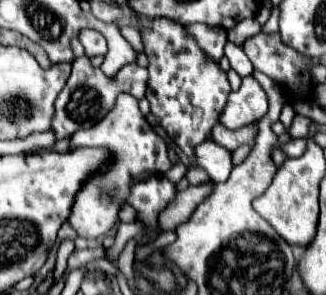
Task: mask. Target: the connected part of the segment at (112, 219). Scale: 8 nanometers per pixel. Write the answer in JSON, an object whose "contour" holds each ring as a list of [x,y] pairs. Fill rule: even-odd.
{"contour":[[[119,96],[115,108],[99,124],[75,132],[69,138],[69,144],[71,144],[69,148],[81,148],[81,146],[107,148],[113,154],[107,168],[85,180],[81,190],[75,194],[67,222],[77,232],[77,236],[83,238],[101,238],[119,222],[119,210],[127,204],[133,178],[139,178],[145,172],[165,174],[173,166],[165,142],[153,132],[153,128],[141,116],[137,100],[133,96]]]}

